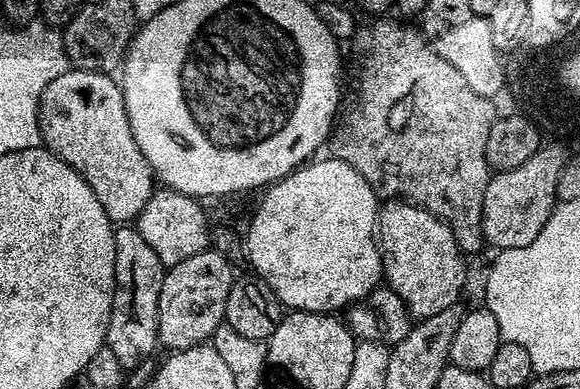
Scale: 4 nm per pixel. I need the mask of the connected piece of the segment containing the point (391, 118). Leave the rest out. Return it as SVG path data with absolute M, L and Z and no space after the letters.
M374 20L371 26L366 26L355 33L350 46L350 62L348 58L348 74L350 70L350 90L354 94L343 93L340 98L340 109L336 115L336 121L331 129L328 139L328 154L331 158L338 158L348 168L360 172L364 180L370 185L379 199L401 200L410 203L412 206L419 206L421 210L427 210L432 216L436 216L452 232L459 250L463 255L478 254L484 247L482 237L482 205L484 204L484 192L488 188L492 177L492 171L486 159L486 145L488 144L488 132L496 120L494 114L495 103L489 98L475 98L470 90L465 88L465 83L455 74L454 70L448 68L448 64L439 58L430 48L429 42L422 37L413 25L402 20L394 22L382 22L386 20Z

